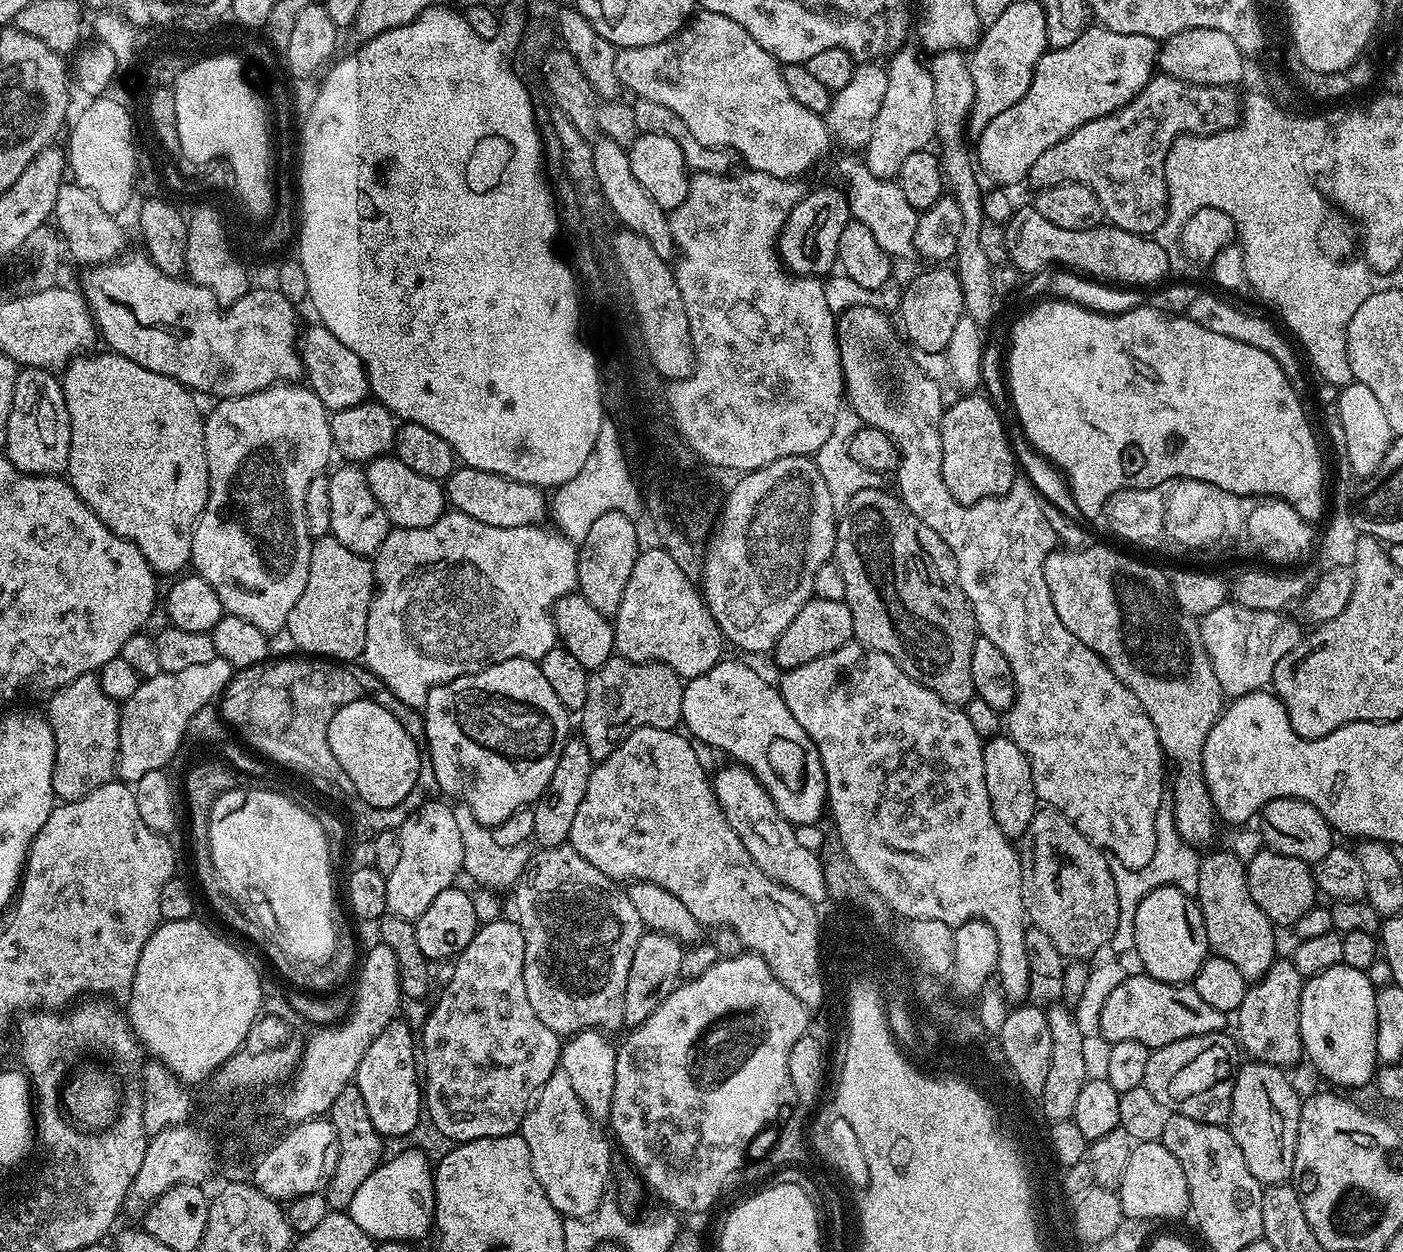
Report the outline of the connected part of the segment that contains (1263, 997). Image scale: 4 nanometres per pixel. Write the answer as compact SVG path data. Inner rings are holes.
M1278 958L1265 976L1255 981L1242 998L1242 1006L1234 1013L1235 1035L1239 1047L1247 1055L1249 1052L1253 1061L1288 1070L1291 1064L1302 1060L1304 1043L1300 1037L1300 995L1305 979L1292 959Z

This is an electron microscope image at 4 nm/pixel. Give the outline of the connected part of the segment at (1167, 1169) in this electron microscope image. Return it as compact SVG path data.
M1151 1140L1145 1144L1137 1143L1130 1154L1130 1162L1126 1162L1126 1174L1122 1174L1122 1182L1118 1189L1121 1200L1121 1210L1123 1215L1129 1220L1172 1220L1175 1216L1180 1216L1183 1212L1189 1211L1189 1188L1187 1186L1186 1174L1183 1173L1182 1166L1170 1150L1161 1144L1159 1140Z

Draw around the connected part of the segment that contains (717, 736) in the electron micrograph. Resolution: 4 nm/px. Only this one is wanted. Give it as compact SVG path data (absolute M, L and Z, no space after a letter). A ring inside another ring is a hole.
M721 659L706 674L696 676L687 681L682 694L682 714L680 719L687 735L691 739L700 739L723 752L725 757L731 758L735 763L749 768L762 782L762 786L770 794L774 806L794 826L812 824L820 815L825 815L828 802L828 783L822 766L822 758L818 754L818 746L798 726L798 718L790 714L790 706L782 698L779 687L767 684L754 669L740 660Z

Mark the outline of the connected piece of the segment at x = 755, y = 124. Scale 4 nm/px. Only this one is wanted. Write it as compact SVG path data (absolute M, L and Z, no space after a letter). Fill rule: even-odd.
M697 11L694 19L669 40L650 46L619 49L616 77L625 89L633 88L639 99L658 102L658 106L674 110L702 146L727 148L738 156L740 152L751 171L765 172L783 180L796 180L828 152L830 133L825 117L802 106L802 102L790 94L790 86L786 86L778 61L762 50L762 46L758 46L758 42L754 42L754 38L738 26L738 22L722 14Z

